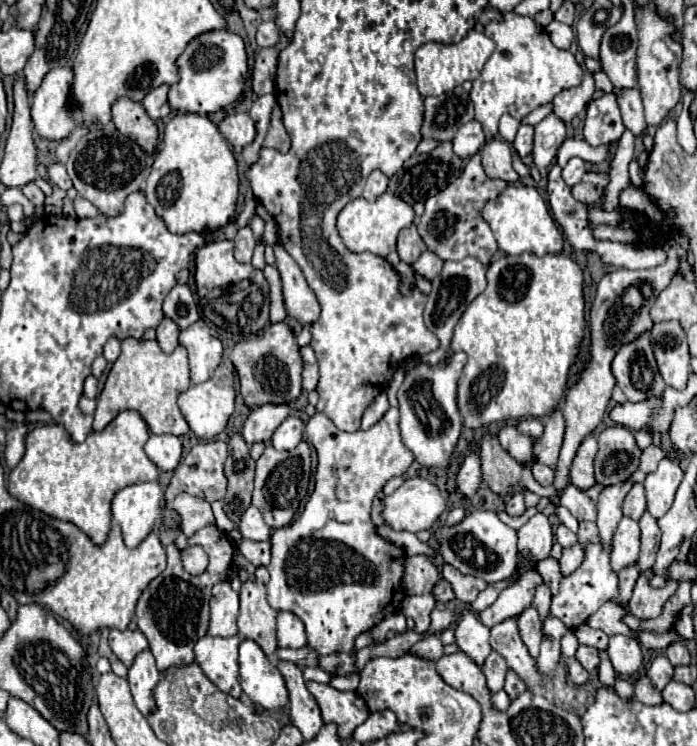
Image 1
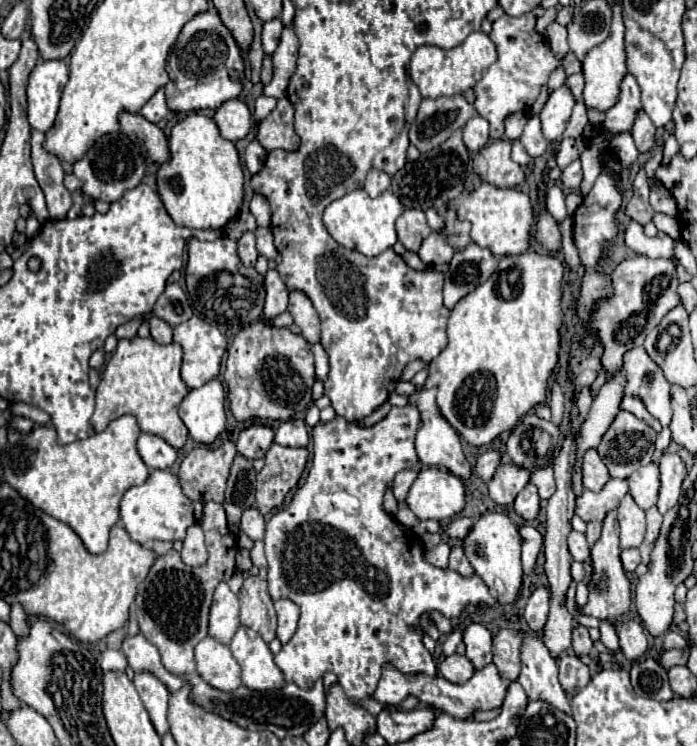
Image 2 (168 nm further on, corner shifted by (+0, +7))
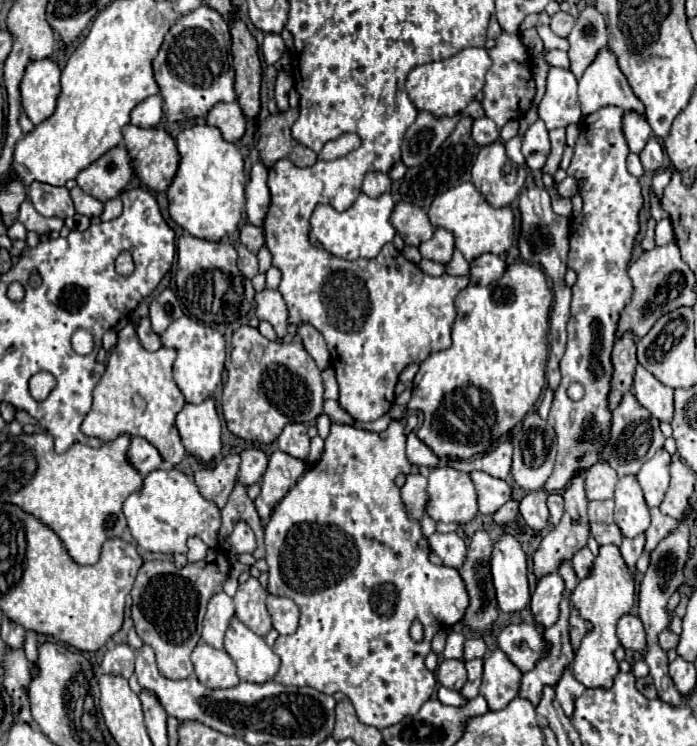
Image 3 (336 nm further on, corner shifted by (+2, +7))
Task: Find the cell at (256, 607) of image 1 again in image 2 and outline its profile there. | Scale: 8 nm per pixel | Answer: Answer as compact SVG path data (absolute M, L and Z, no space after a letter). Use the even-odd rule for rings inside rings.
M248 576L238 592L240 600L240 622L258 632L266 642L276 636L276 612L268 594L266 580Z

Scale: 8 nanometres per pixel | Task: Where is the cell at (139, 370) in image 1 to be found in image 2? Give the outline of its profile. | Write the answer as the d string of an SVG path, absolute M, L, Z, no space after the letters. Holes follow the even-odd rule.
M134 336L130 340L118 340L118 348L112 352L100 386L96 388L96 412L92 416L92 428L102 432L112 420L132 414L138 420L142 432L164 438L172 448L182 448L188 438L188 430L178 416L178 406L188 394L188 386L180 378L182 346L176 342L162 346L152 338Z

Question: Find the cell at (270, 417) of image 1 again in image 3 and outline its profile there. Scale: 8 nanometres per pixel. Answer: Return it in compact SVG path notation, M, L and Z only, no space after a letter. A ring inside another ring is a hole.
M246 448L240 452L240 456L242 456L242 464L238 478L244 486L250 486L262 478L268 464L268 456L260 448Z

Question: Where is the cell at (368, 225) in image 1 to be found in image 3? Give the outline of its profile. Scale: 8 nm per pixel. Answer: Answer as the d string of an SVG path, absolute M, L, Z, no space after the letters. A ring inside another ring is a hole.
M360 194L358 200L344 212L338 212L328 204L318 204L310 218L312 238L318 240L328 252L346 260L376 258L380 248L392 242L396 234L394 226L390 224L392 210L394 210L394 200L390 194L382 194L380 198L370 198L366 194Z

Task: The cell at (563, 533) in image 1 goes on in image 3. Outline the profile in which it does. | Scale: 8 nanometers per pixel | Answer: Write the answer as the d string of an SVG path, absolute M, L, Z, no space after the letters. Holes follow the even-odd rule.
M588 548L576 550L576 554L572 556L572 566L574 566L574 572L580 580L588 574L588 570L592 568L592 562L594 562L594 554Z

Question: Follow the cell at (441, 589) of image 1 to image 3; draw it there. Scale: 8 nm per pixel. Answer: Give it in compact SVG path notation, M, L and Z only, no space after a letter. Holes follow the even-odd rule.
M406 416L392 420L382 434L332 424L320 460L278 502L264 528L266 562L270 566L268 592L292 598L300 608L298 630L290 636L280 636L274 644L282 660L274 682L310 686L324 694L344 692L354 704L358 720L378 730L394 726L410 714L418 714L420 706L432 696L436 678L424 666L430 640L438 630L446 630L458 622L470 602L460 572L428 560L428 540L420 524L408 520L400 500L400 488L394 486L394 478L408 474L412 468L406 458L406 422ZM414 620L424 626L424 638L420 642L414 642L410 636Z

